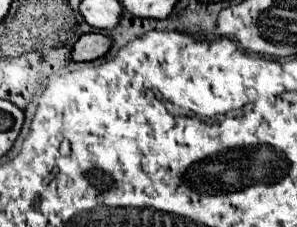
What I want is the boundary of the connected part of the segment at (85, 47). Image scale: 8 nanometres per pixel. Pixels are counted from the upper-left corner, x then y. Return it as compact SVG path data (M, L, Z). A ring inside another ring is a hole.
M86 33L82 35L70 53L72 61L94 61L98 57L102 57L112 45L112 39L100 35L100 33Z

